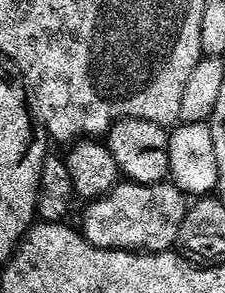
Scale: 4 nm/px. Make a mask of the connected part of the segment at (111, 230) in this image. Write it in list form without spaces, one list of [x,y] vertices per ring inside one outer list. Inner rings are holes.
[[[121,181],[109,195],[92,200],[85,211],[85,240],[104,251],[160,253],[177,243],[179,229],[185,220],[186,196],[166,181],[139,184]]]

